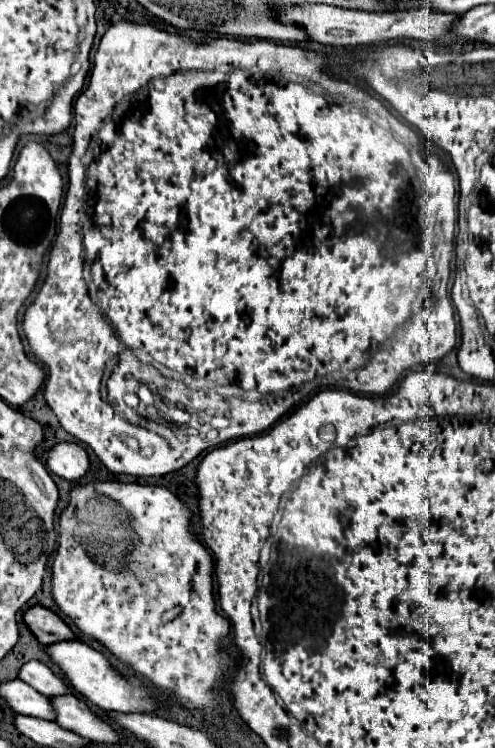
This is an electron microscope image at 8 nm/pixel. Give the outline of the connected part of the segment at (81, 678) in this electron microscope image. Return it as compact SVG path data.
M58 641L52 645L46 645L46 653L52 659L52 663L56 663L60 671L68 677L72 687L84 699L88 699L100 709L114 709L122 713L152 713L152 709L158 703L158 699L150 695L150 691L138 681L138 677L132 677L132 679L122 677L102 653L94 651L92 647L80 641Z

